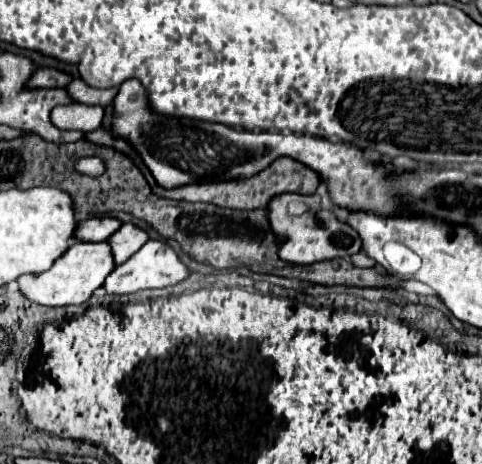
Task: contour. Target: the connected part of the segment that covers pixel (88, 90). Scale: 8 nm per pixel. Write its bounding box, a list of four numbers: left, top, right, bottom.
[67,79,117,105]

